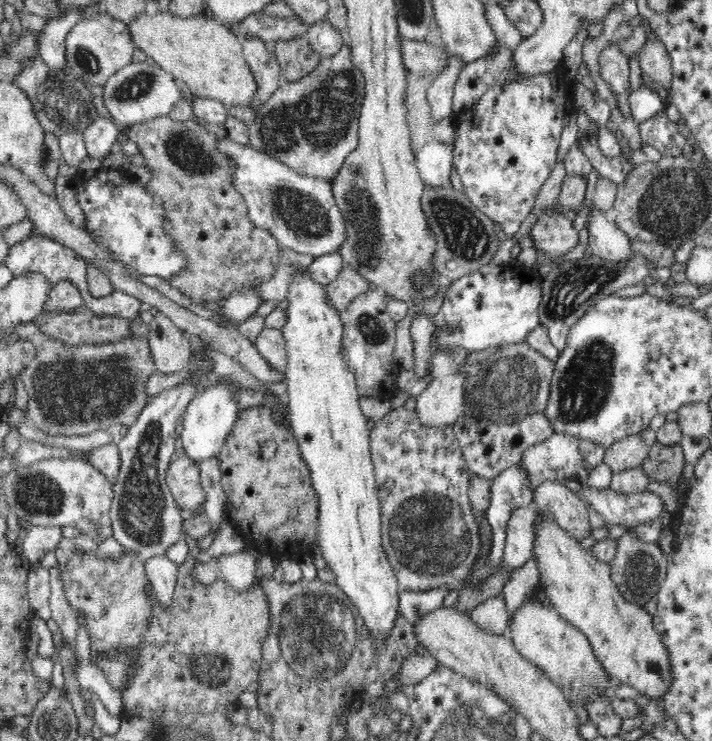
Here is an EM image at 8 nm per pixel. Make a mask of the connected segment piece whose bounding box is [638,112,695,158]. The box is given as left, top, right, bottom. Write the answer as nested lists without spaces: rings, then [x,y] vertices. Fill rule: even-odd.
[[[661,112],[654,114],[648,120],[642,120],[638,128],[642,142],[656,148],[662,156],[690,158],[695,151],[691,139],[684,138],[678,131],[676,123]]]

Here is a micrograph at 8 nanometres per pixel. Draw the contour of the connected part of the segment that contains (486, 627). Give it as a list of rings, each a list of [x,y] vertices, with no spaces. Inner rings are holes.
[[[503,590],[500,594],[480,602],[470,613],[472,622],[490,635],[505,635],[508,631],[508,610],[503,599]]]

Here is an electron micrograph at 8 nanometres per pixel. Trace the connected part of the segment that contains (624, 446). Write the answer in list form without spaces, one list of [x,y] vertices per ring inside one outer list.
[[[644,430],[639,434],[616,441],[605,449],[603,462],[613,472],[628,468],[641,468],[650,449],[657,443],[654,430]]]

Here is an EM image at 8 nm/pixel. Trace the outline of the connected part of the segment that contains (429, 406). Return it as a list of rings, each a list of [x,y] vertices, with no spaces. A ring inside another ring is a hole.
[[[454,352],[454,354],[434,354],[434,368],[431,376],[434,376],[432,384],[428,386],[416,398],[416,415],[418,421],[424,426],[440,427],[445,425],[455,426],[461,417],[467,417],[467,386],[466,376],[458,374],[458,368],[466,362],[466,352]]]

